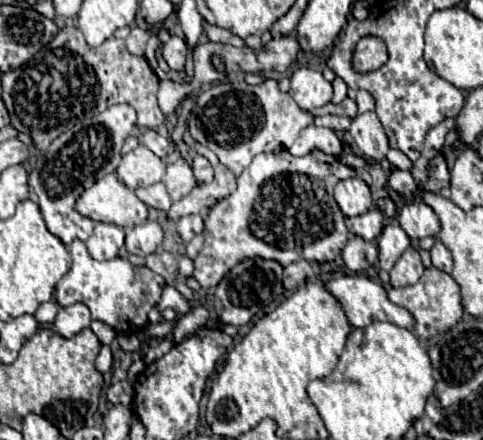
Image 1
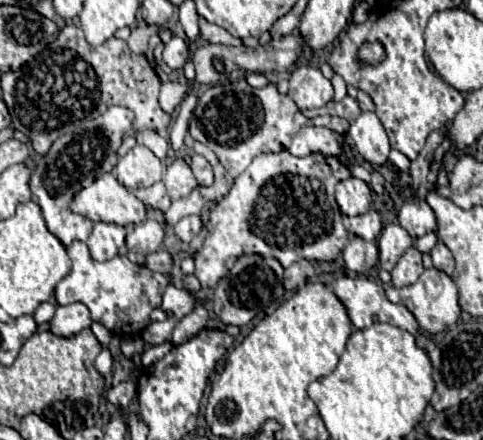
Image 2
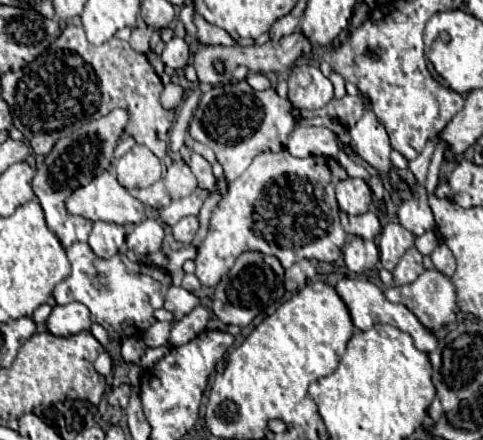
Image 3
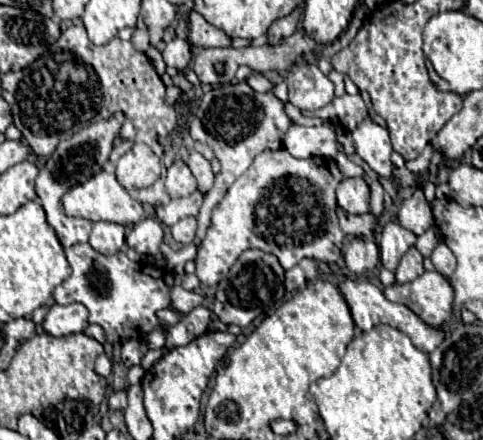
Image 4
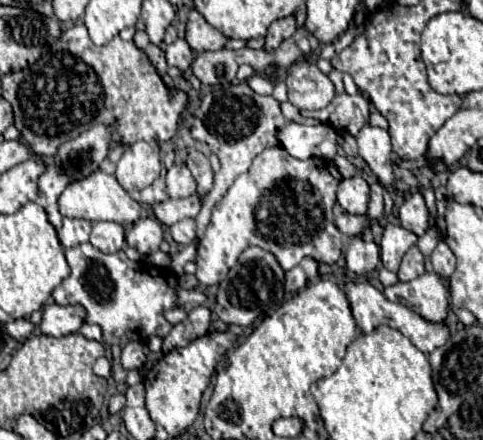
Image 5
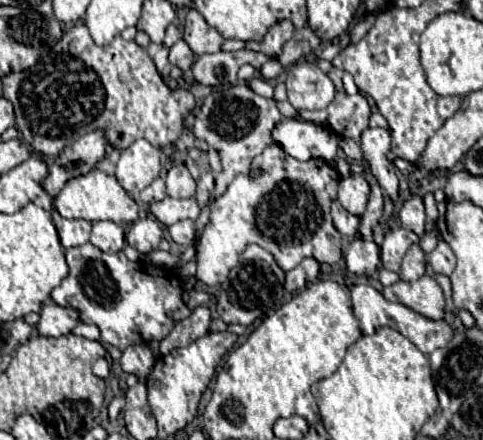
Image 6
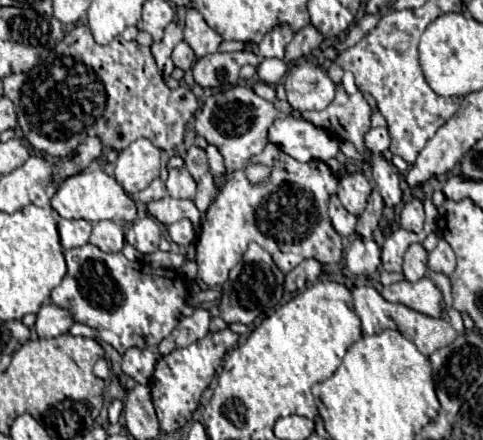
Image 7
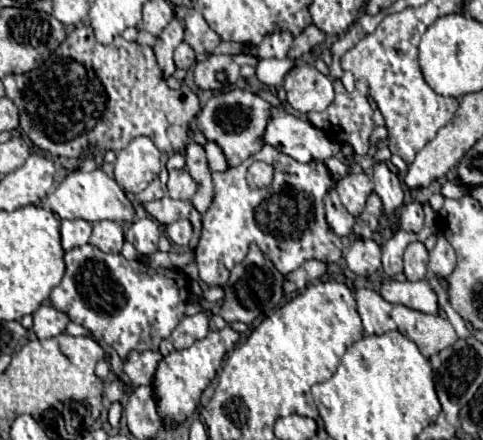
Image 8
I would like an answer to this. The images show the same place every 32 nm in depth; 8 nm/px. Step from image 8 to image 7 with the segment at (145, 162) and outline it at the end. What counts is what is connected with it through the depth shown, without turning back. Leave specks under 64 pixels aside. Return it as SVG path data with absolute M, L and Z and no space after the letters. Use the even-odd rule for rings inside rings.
M146 138L124 148L116 162L116 180L128 194L138 194L160 174L160 150Z

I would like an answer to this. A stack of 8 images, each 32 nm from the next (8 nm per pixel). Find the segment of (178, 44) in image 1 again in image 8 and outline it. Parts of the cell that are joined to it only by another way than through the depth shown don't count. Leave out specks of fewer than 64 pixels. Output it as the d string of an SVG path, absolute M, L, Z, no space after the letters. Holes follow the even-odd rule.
M182 42L174 50L174 64L176 64L176 68L182 68L182 70L188 70L188 68L192 68L196 64L196 54L186 42Z

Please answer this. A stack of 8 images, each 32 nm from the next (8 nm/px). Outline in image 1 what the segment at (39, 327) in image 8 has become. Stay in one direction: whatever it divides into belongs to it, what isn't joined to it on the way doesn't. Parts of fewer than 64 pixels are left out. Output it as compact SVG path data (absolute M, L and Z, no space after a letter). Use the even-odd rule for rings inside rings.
M72 304L68 308L60 308L58 316L52 324L52 328L62 334L64 338L72 338L76 336L80 330L88 328L92 322L88 306L86 304Z

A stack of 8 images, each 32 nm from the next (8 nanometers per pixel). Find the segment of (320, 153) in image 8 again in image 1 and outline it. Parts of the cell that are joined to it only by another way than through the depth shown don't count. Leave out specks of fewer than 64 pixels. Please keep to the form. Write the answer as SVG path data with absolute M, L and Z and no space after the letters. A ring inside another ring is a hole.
M308 126L300 132L298 140L292 144L290 154L292 156L306 156L312 150L322 150L332 156L340 156L340 138L332 128L320 128L320 126Z

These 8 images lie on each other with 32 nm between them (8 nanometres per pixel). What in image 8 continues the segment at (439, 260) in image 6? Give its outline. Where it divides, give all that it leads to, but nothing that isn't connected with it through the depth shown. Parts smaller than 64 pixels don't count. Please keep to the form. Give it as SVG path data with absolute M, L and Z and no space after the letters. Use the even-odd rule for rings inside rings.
M438 236L436 248L430 252L428 268L430 268L434 274L450 276L452 270L454 270L454 266L456 266L456 254L454 254L454 248L450 246L450 242L448 242L444 236Z

